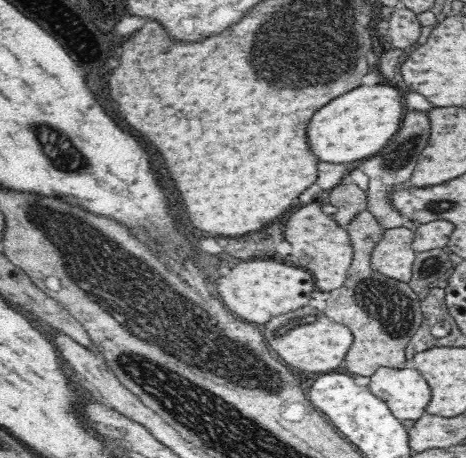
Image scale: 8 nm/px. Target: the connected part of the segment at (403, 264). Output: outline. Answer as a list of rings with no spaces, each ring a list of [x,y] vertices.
[[[404,225],[385,230],[374,245],[371,265],[382,275],[408,283],[411,279],[415,253],[412,250],[414,232]]]

